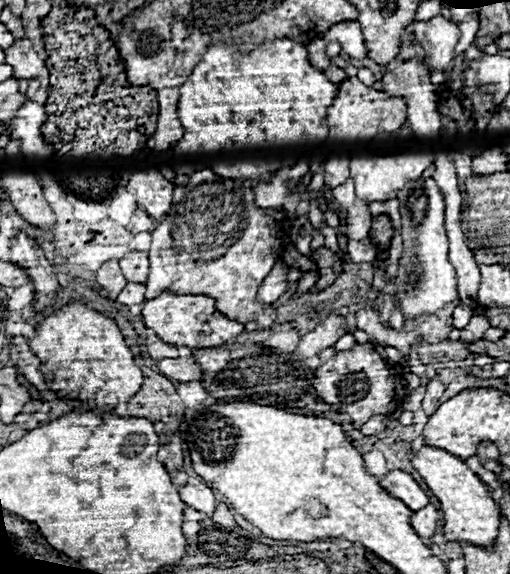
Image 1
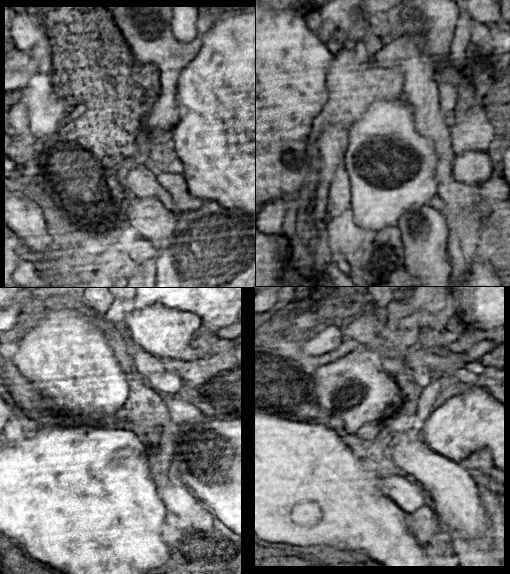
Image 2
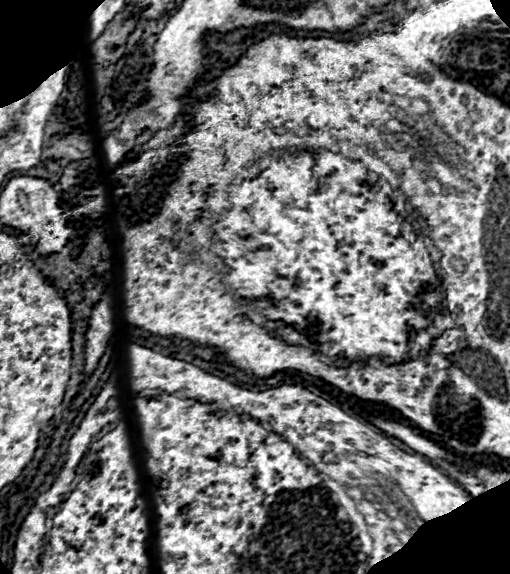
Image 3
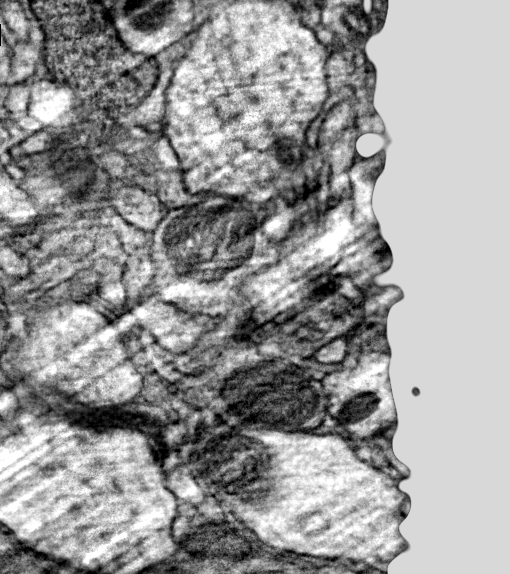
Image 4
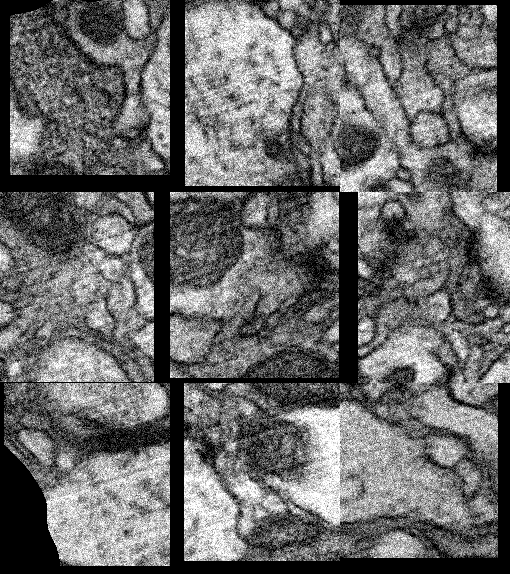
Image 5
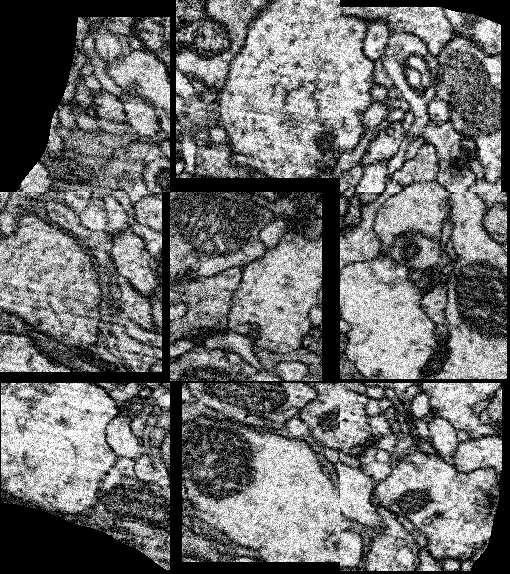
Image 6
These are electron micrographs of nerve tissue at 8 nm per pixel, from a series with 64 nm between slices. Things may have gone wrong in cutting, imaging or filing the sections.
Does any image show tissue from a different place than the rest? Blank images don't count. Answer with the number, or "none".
3

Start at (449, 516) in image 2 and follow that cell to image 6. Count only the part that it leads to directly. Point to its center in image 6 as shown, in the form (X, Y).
(349, 489)

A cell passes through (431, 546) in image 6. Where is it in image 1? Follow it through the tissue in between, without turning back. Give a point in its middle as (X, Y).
(460, 425)

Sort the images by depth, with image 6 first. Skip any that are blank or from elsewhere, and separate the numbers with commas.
6, 4, 5, 2, 1

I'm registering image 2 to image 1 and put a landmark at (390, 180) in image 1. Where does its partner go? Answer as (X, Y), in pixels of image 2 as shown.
(393, 211)

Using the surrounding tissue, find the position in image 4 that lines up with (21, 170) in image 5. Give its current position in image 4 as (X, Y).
(37, 139)

